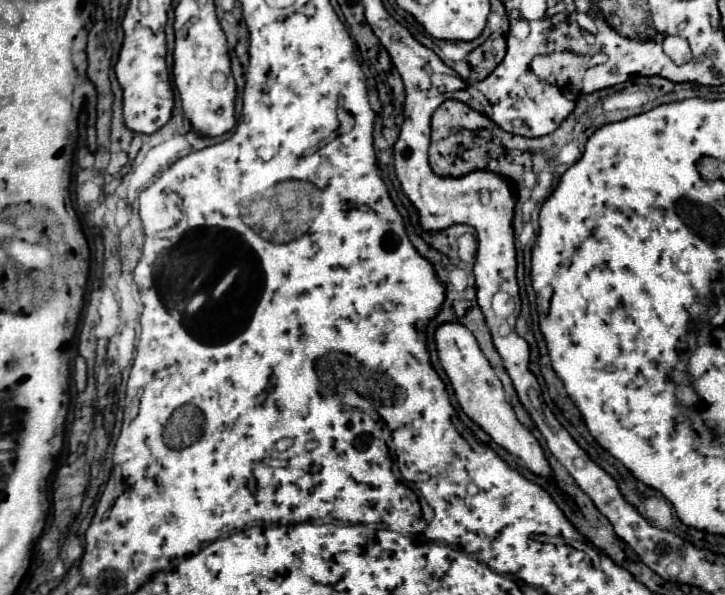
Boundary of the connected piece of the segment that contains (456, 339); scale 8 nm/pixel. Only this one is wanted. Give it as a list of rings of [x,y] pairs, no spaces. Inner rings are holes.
[[[447,322],[441,324],[435,330],[435,344],[437,344],[437,354],[439,354],[439,362],[441,368],[445,370],[457,402],[461,406],[461,410],[477,424],[481,426],[481,430],[485,430],[495,444],[499,444],[501,448],[505,448],[511,456],[515,456],[517,460],[521,460],[521,464],[531,470],[537,476],[543,476],[547,480],[553,480],[553,470],[543,454],[541,444],[537,442],[537,438],[515,418],[515,412],[511,408],[511,404],[505,400],[505,390],[501,380],[495,376],[491,364],[487,362],[487,358],[483,356],[475,336],[459,322]]]

